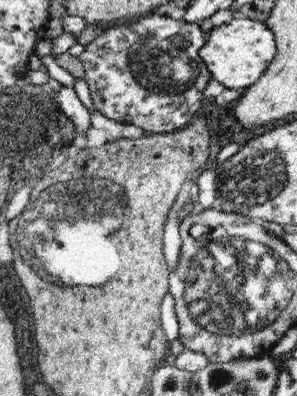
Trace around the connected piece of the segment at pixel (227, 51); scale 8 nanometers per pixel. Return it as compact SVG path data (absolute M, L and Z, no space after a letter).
M233 18L209 31L209 39L202 47L201 59L205 61L212 79L228 89L252 86L261 79L277 55L276 33L264 22L250 18Z

